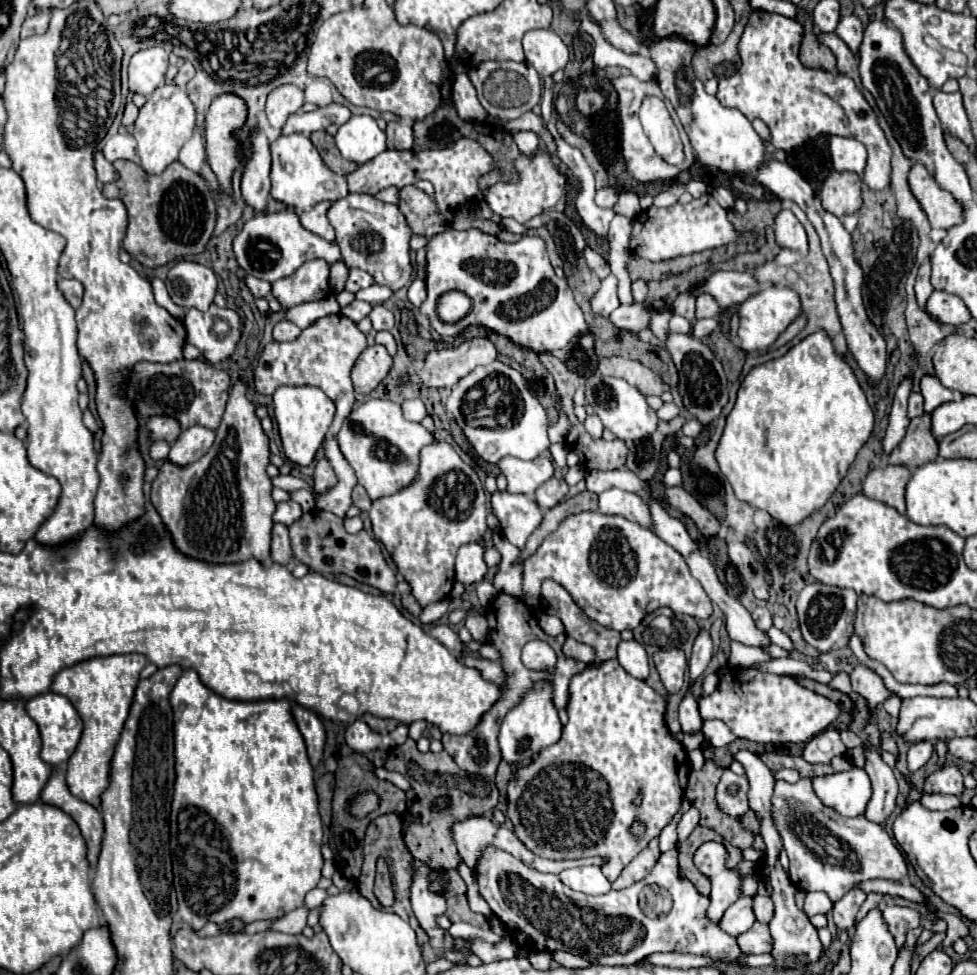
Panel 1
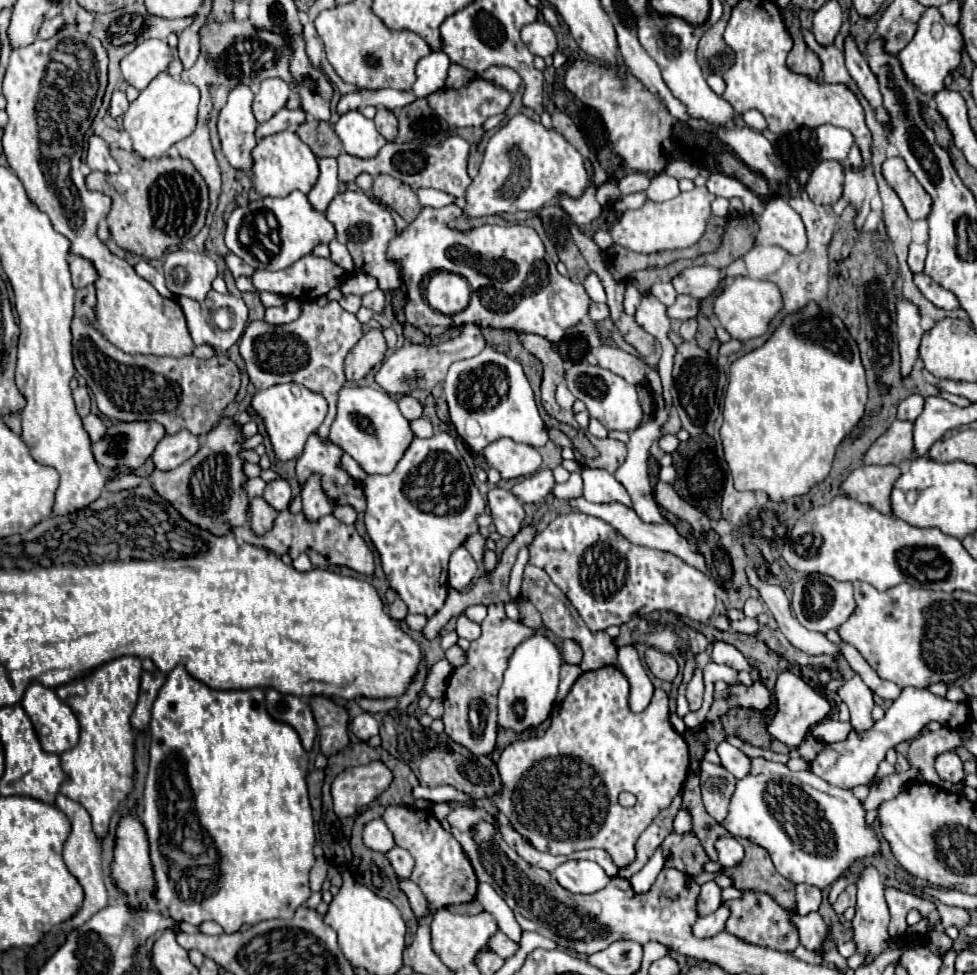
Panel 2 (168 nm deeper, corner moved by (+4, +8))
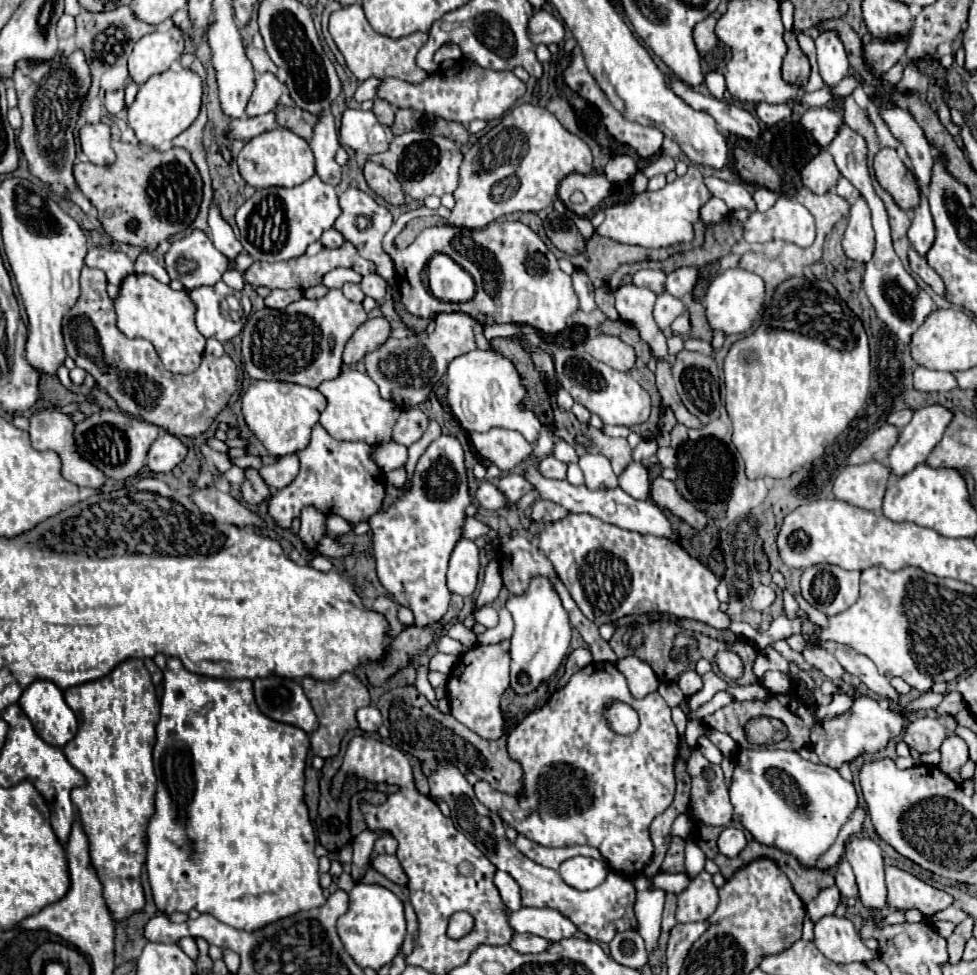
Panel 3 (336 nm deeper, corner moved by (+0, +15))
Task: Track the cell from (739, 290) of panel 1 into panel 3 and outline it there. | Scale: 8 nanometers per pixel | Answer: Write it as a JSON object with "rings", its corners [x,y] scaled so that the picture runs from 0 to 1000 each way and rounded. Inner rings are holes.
{"rings":[[[698,274],[682,284],[682,298],[690,305],[700,305],[708,301],[712,290],[714,290],[714,276]]]}

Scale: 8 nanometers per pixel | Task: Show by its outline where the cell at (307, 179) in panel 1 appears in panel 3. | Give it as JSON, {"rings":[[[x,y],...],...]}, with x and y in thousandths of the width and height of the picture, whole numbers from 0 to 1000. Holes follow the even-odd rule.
{"rings":[[[282,130],[256,143],[244,159],[244,171],[254,190],[268,192],[303,192],[321,179],[321,157],[317,149],[293,130]]]}

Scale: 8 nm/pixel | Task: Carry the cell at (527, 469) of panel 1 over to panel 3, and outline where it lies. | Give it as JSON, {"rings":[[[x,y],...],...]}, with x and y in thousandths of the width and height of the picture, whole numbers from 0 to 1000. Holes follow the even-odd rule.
{"rings":[[[502,440],[497,444],[483,444],[481,450],[485,461],[502,475],[506,475],[512,483],[528,481],[545,465],[545,456],[530,442],[522,440]]]}

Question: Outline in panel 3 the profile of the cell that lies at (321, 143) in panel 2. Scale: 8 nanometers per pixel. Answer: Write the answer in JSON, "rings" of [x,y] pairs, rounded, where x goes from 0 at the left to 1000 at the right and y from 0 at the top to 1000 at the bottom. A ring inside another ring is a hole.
{"rings":[[[299,108],[299,110],[293,110],[293,112],[285,114],[285,126],[289,130],[295,130],[303,138],[307,138],[309,143],[317,145],[317,141],[321,138],[321,128],[325,126],[325,118],[313,116],[305,108]]]}

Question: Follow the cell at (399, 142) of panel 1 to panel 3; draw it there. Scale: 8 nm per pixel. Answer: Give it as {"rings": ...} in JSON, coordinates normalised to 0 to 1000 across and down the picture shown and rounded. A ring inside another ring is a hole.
{"rings":[[[389,99],[383,102],[383,118],[391,128],[401,128],[403,126],[403,110],[397,104],[391,104]]]}

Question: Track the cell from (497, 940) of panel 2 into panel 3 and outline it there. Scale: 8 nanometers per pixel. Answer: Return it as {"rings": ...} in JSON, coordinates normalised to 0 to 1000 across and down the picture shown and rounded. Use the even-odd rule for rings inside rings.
{"rings":[[[528,957],[522,965],[522,971],[530,977],[555,977],[561,971],[561,965],[549,959],[532,959]]]}

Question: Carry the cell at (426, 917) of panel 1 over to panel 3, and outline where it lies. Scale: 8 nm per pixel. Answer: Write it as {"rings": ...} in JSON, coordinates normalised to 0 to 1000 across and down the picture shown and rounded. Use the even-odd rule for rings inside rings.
{"rings":[[[393,856],[385,863],[385,869],[383,869],[379,881],[387,879],[387,877],[405,877],[405,873],[407,873],[407,863],[401,856]]]}

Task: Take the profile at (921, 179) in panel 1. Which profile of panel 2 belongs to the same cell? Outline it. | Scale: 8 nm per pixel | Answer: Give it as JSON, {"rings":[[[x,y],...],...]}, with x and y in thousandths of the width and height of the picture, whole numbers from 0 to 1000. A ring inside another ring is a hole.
{"rings":[[[921,160],[905,164],[903,181],[919,199],[933,226],[942,226],[952,219],[952,201],[944,197],[944,191],[936,185],[936,178],[927,172],[927,166]]]}

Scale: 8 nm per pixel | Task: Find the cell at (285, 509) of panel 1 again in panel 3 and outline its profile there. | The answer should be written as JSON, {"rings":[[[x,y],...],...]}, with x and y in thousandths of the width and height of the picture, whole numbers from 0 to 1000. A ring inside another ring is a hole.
{"rings":[[[303,467],[287,469],[280,477],[268,479],[266,487],[276,502],[291,502],[305,487],[305,469]]]}

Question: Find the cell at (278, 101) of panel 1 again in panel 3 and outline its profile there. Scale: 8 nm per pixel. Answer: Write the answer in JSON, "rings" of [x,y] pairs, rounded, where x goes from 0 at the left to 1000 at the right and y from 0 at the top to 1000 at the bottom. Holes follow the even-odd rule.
{"rings":[[[268,75],[262,81],[262,91],[254,104],[252,118],[262,120],[268,116],[280,114],[285,110],[287,97],[289,97],[289,85],[285,83],[285,79],[280,75]]]}

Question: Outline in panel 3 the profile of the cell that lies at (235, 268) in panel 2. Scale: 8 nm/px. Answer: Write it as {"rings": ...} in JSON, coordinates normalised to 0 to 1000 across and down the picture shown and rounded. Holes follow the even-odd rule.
{"rings":[[[221,210],[215,212],[213,231],[215,231],[215,245],[217,245],[219,253],[221,253],[227,262],[231,262],[235,268],[240,268],[240,264],[244,264],[244,259],[248,259],[250,253],[248,253],[246,247],[240,243],[237,233],[225,223]]]}

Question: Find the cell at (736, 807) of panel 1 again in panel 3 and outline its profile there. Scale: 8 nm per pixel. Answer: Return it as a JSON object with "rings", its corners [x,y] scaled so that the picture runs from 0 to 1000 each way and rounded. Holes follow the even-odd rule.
{"rings":[[[712,766],[704,778],[704,793],[708,795],[708,838],[723,846],[745,846],[749,826],[739,787],[727,783]]]}

